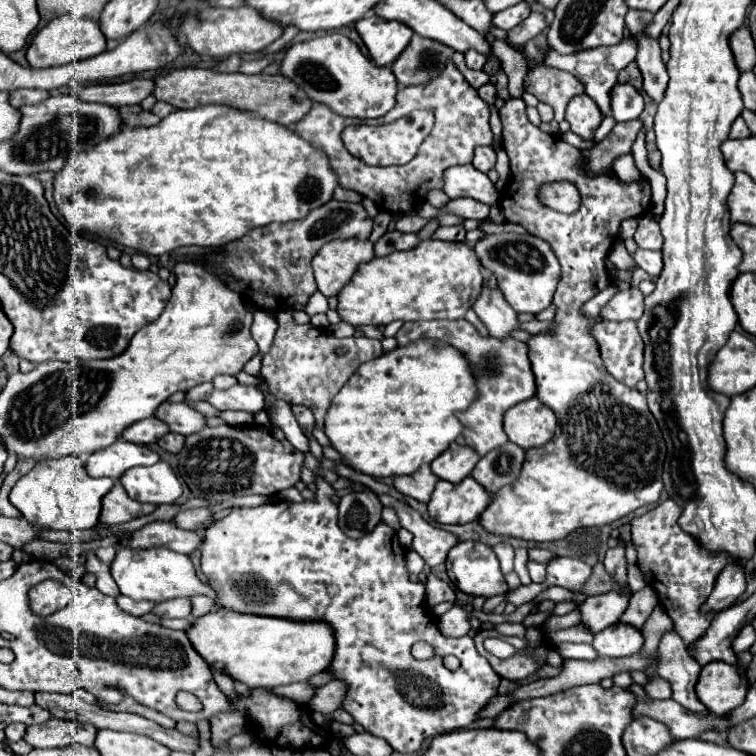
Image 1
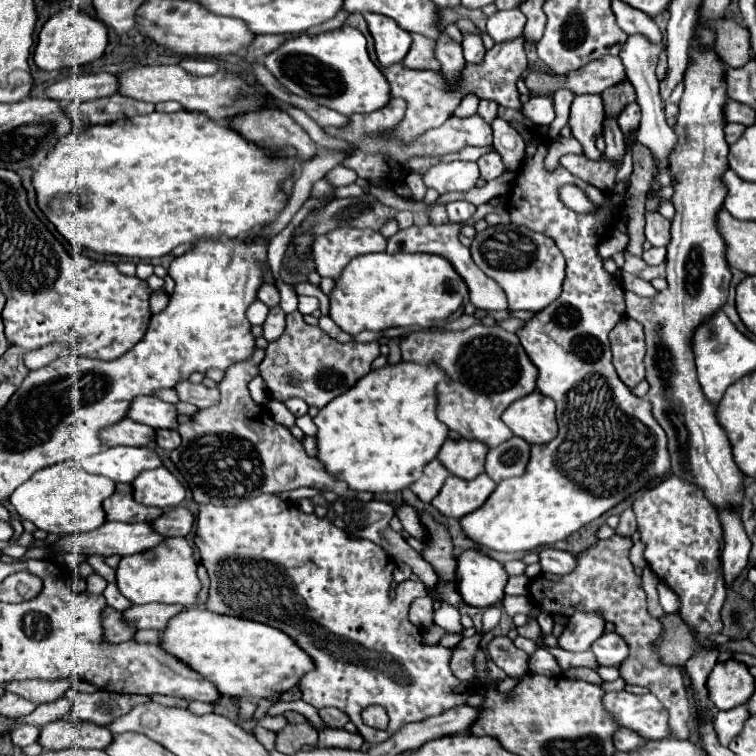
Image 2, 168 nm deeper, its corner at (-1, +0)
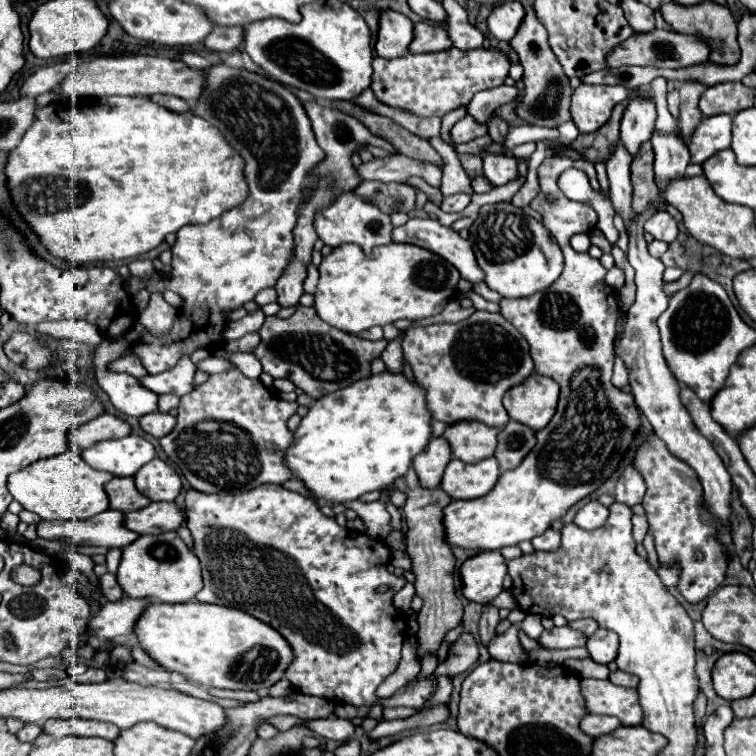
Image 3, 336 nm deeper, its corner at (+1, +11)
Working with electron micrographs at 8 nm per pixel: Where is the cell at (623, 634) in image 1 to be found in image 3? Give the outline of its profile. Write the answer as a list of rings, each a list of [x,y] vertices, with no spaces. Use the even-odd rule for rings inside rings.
[[[598,629],[586,643],[586,649],[590,653],[590,657],[596,663],[610,663],[616,659],[618,653],[618,637],[616,633],[608,631],[608,629]]]

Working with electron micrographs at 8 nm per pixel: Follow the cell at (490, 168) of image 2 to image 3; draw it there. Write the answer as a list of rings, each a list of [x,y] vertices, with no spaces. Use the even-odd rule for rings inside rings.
[[[484,155],[484,175],[492,185],[506,185],[518,179],[518,161],[508,155]]]

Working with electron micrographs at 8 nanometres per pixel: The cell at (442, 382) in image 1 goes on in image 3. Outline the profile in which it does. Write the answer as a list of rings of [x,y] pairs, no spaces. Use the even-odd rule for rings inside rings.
[[[388,371],[380,375],[370,375],[356,381],[354,385],[348,385],[314,401],[308,415],[302,417],[298,429],[294,431],[294,439],[284,455],[284,461],[288,463],[292,477],[304,483],[316,503],[328,501],[332,505],[338,505],[354,501],[364,493],[386,489],[408,471],[412,459],[430,441],[430,419],[432,415],[426,409],[424,389],[420,389],[414,381],[408,381],[404,375],[394,375]]]

